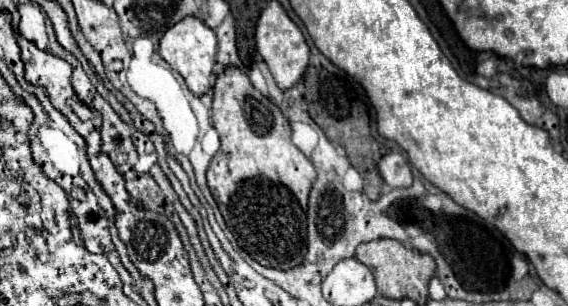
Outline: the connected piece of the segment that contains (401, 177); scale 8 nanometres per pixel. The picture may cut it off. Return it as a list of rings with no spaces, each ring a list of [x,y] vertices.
[[[387,153],[379,161],[379,173],[389,187],[409,187],[413,181],[411,167],[401,153]]]

